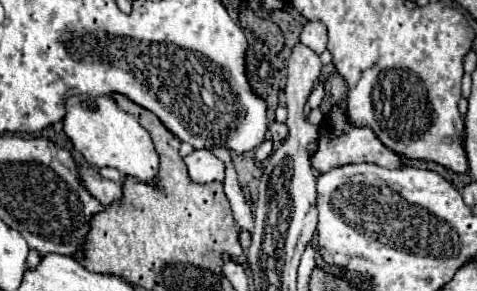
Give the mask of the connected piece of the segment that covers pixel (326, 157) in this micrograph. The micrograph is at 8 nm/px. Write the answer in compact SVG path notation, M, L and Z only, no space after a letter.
M334 107L330 113L330 119L324 119L320 125L320 147L318 151L310 157L312 165L318 171L330 171L334 167L342 167L342 165L350 165L350 163L376 163L388 169L396 169L402 167L402 161L398 155L394 155L392 151L388 151L372 133L372 129L368 127L354 127L344 113Z

